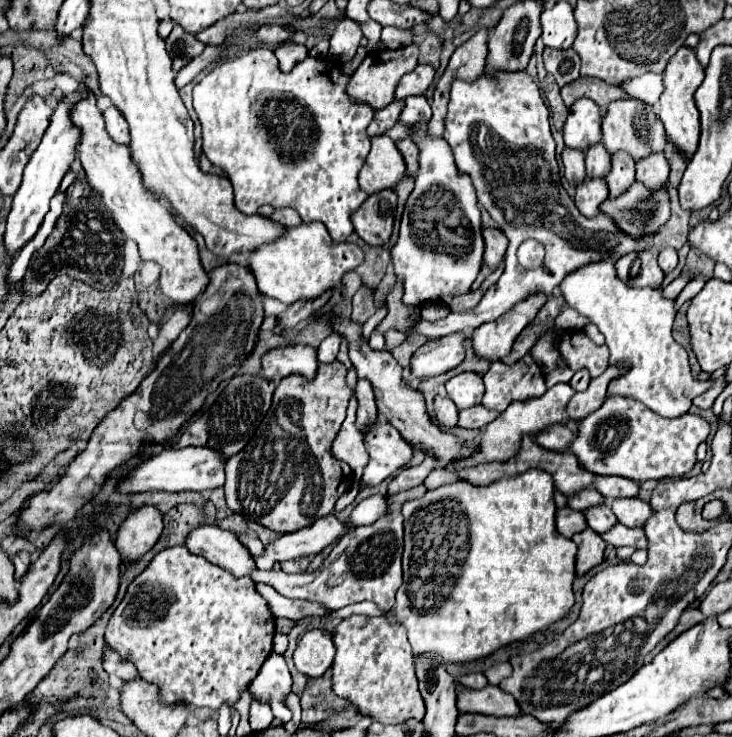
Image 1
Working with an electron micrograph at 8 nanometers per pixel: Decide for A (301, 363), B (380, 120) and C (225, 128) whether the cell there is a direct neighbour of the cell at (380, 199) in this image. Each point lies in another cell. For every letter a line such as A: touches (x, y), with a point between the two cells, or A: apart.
A: apart
B: apart
C: touches (353, 213)

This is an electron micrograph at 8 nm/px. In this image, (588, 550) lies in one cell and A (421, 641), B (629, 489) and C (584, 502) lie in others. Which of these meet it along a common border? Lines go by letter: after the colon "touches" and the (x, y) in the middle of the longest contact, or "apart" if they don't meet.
A: touches (575, 555)
B: apart
C: apart

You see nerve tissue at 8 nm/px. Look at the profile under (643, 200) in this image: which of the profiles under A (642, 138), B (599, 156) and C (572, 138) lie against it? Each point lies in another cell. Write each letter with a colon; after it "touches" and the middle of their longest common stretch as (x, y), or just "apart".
A: apart
B: apart
C: apart

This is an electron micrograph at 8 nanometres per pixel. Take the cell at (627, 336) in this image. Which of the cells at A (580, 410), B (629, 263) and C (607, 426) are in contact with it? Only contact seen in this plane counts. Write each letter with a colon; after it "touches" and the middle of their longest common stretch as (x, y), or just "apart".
A: touches (615, 377)
B: touches (628, 284)
C: touches (647, 406)

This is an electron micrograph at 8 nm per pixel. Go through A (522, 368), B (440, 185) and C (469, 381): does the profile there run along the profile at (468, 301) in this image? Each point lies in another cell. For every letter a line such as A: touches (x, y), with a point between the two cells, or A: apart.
A: apart
B: touches (465, 293)
C: apart

